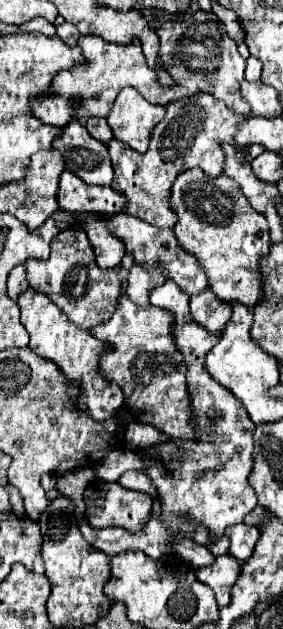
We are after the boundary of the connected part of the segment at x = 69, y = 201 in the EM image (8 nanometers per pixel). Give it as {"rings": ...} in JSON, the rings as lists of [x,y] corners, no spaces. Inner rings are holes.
{"rings":[[[67,169],[61,173],[57,203],[65,213],[77,215],[91,211],[101,215],[117,215],[123,211],[125,201],[127,199],[121,193],[115,193],[111,187],[87,185]]]}

